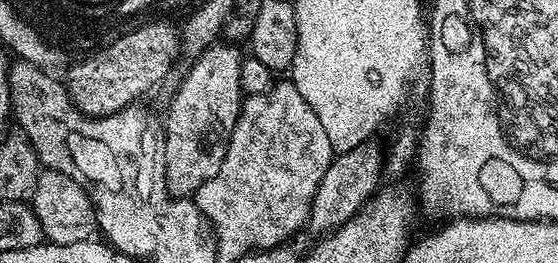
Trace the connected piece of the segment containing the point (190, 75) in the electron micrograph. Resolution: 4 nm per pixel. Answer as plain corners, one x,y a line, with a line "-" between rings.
215,41
197,56
198,59
186,71
182,84
174,91
170,99
170,108
164,114
164,130
166,132
166,184
171,195
175,197
193,196
216,173
220,173
220,165
224,165
224,153
228,149
228,141
232,137
232,129
238,120
242,108
243,94
240,85
240,67
244,58
237,46
226,41

